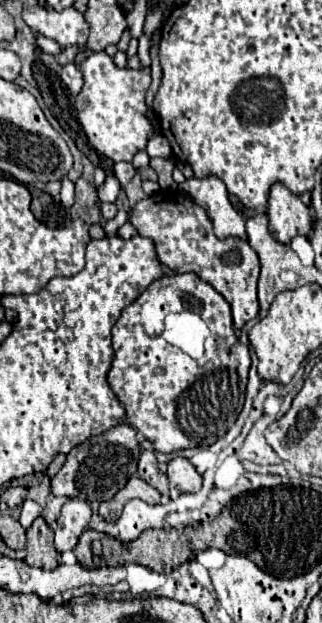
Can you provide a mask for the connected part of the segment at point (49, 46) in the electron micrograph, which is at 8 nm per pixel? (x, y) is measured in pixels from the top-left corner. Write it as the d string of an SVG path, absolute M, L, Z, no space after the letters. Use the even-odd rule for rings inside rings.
M37 36L37 38L35 38L35 44L37 44L43 52L47 52L47 54L51 54L51 56L57 56L57 54L63 52L63 48L59 48L59 44L55 44L55 40L45 38L45 36Z

